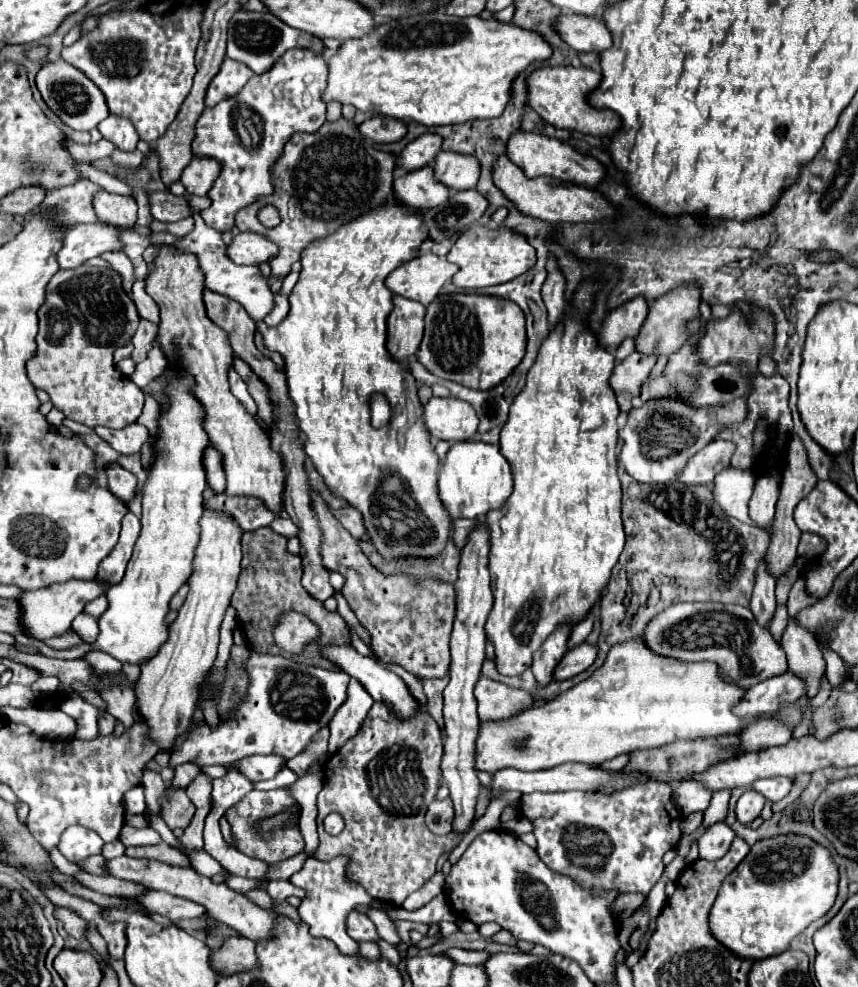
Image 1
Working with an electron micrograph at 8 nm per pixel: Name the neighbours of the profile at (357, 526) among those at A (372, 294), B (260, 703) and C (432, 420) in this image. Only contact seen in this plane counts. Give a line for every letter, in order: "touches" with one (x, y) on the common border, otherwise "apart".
A: touches (361, 515)
B: apart
C: apart

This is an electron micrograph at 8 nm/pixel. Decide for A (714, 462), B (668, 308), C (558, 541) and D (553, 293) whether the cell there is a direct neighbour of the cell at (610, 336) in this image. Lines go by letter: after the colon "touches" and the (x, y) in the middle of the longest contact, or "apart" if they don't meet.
A: apart
B: touches (645, 319)
C: touches (599, 342)
D: apart

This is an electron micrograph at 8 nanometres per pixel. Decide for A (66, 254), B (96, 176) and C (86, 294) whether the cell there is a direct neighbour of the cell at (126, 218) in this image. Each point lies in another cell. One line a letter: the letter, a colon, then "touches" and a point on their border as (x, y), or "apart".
A: touches (109, 224)
B: touches (115, 193)
C: apart

